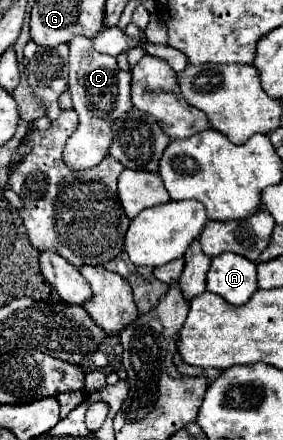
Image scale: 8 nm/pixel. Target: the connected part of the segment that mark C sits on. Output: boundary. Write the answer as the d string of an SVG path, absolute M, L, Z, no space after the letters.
M86 36L74 38L70 44L70 94L74 110L78 114L78 128L68 138L64 148L64 164L72 170L86 170L100 164L108 156L108 146L112 142L112 122L132 108L130 100L130 70L120 70L116 58L98 54Z

